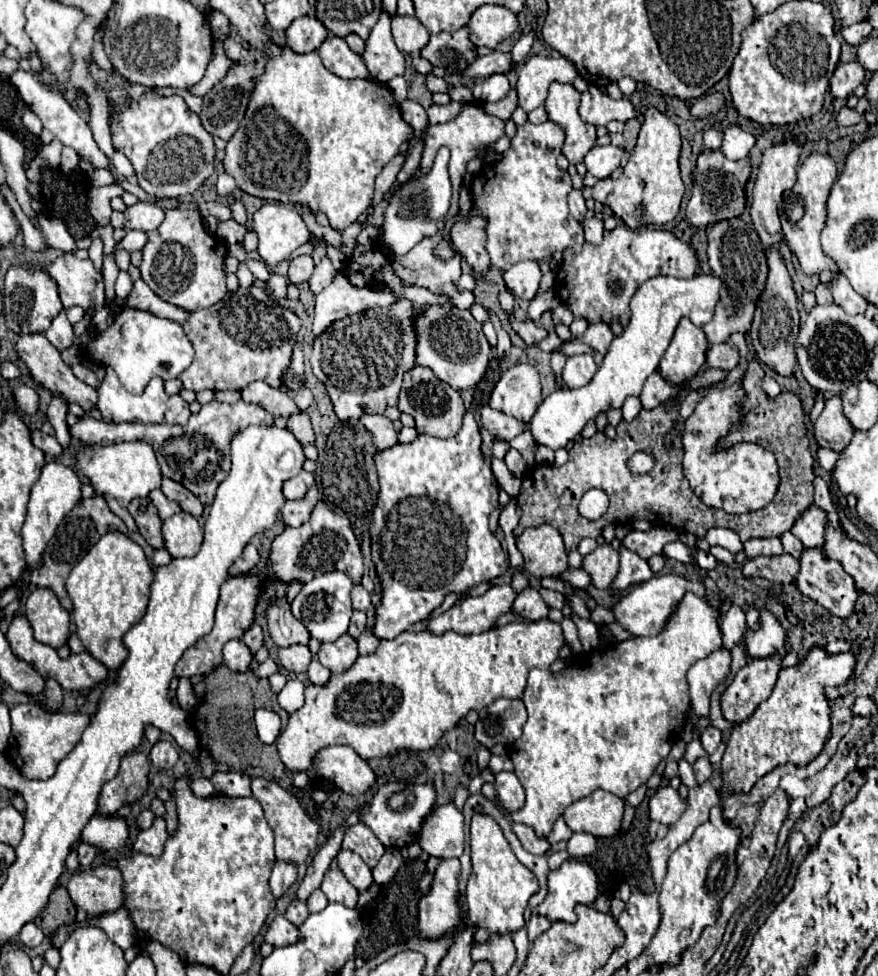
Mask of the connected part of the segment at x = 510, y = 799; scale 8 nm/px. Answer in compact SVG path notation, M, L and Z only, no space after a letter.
M499 772L495 776L495 790L497 790L501 804L509 812L517 812L517 810L523 808L525 792L523 792L523 786L513 772Z

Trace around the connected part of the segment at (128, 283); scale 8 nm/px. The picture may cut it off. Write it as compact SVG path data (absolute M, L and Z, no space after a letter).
M119 271L115 282L115 293L118 298L126 298L133 288L133 282L128 272Z

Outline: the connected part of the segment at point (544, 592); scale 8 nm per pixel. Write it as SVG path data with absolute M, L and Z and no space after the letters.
M541 587L539 589L541 592L542 598L547 602L547 605L550 609L559 609L561 610L566 603L566 598L563 594L557 591L549 590Z

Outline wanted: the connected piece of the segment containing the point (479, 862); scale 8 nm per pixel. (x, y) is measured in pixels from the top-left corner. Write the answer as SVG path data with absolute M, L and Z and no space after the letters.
M479 812L473 814L471 822L471 862L473 872L465 890L465 908L467 922L475 926L475 944L483 944L491 934L497 932L511 934L519 930L525 924L523 912L527 902L539 890L539 882L535 874L515 858L499 824L487 814Z

